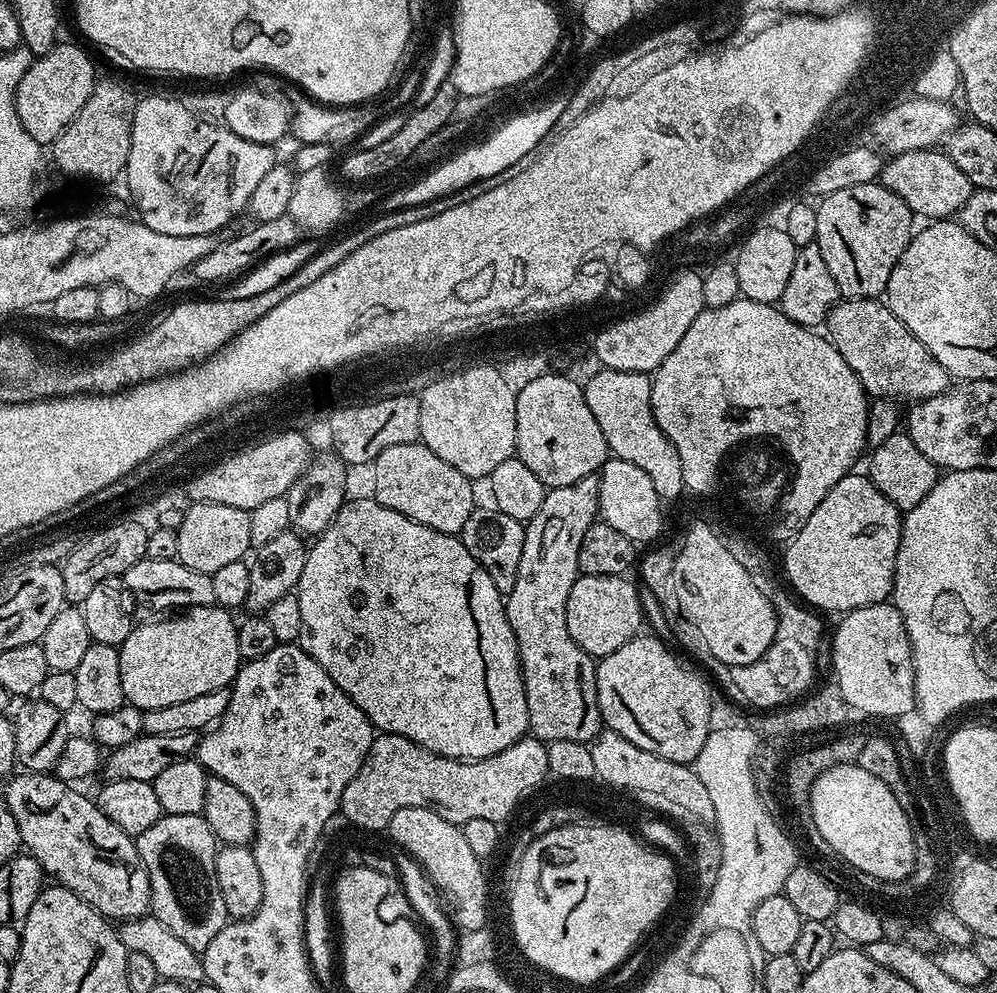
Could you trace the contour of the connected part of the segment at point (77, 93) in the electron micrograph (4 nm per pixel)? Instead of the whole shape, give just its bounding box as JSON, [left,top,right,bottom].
[16,42,98,146]

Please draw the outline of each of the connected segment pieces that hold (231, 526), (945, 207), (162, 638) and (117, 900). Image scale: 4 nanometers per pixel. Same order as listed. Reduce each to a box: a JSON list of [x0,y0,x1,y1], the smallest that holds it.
[[176,502,252,572],[879,148,974,222],[119,604,242,712],[2,770,152,922]]

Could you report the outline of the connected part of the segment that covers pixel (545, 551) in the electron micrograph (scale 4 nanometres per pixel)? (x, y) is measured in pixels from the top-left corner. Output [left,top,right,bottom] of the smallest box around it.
[504,475,602,744]

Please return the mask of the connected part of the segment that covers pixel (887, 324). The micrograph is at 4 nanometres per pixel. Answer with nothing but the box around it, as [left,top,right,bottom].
[827,299,950,402]

